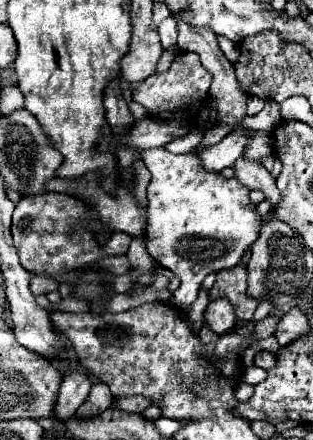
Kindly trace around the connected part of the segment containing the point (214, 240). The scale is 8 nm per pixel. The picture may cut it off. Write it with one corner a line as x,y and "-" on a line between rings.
158,147
158,149
148,149
142,153
142,159
148,167
148,171
152,173
152,181
148,183
148,227
146,227
146,245
148,245
148,253
150,257
164,269
170,269
180,281
182,281
182,289
178,289
178,309
186,311
194,301
196,301
196,295
200,291
200,283
202,279
208,275
208,273
218,273
222,269
232,269
240,263
242,255
246,249
252,247
252,243
258,239
258,233
262,229
262,223
264,223
264,217
260,217
256,213
256,205
250,201
250,189
246,185
242,185
240,181
236,181
234,177
232,179
224,179
222,175
218,173
210,173
206,169
202,169
202,163
200,163
200,157
196,153
186,153
186,155
174,155
174,153
168,153
166,149

